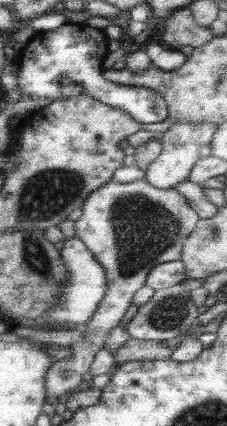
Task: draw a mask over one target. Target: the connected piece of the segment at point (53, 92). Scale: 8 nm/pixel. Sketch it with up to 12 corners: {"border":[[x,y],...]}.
{"border":[[66,23],[20,49],[23,98],[87,95],[141,123],[163,97],[108,82],[103,28]]}

